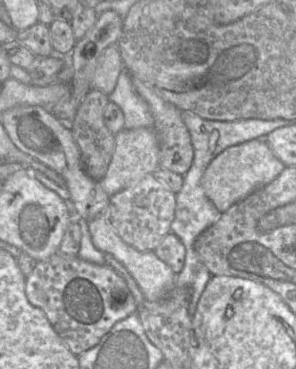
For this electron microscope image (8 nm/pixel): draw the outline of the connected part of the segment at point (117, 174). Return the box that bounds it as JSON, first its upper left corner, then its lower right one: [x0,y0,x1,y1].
[99,127,160,196]

